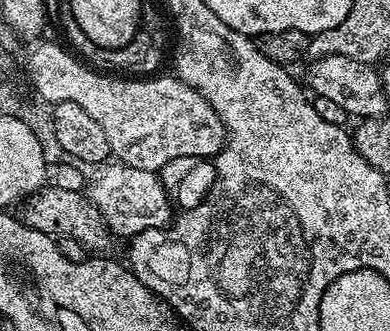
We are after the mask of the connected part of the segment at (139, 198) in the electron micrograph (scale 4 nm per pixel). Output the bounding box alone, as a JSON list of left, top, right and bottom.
[88,162,172,238]

